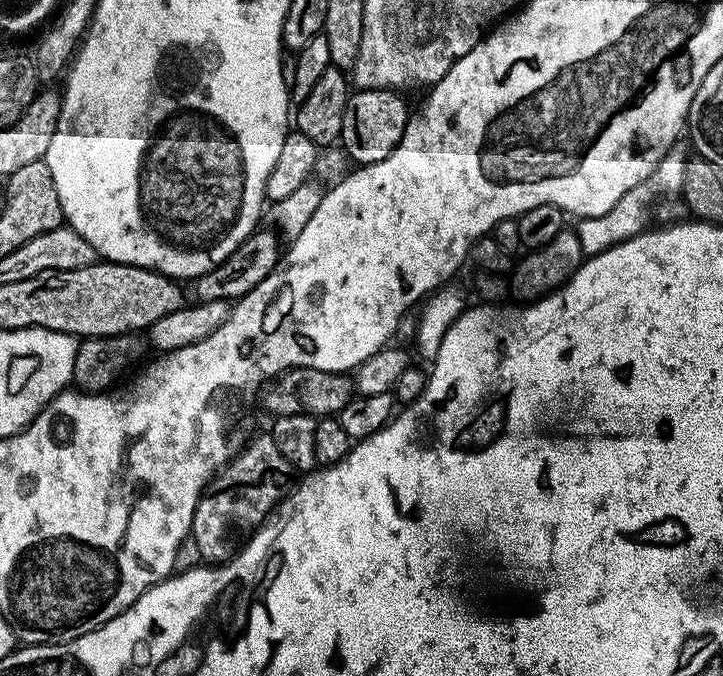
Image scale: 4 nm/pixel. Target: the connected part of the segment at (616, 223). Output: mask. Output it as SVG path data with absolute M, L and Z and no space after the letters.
M679 140L672 144L672 148L663 156L662 162L655 168L653 174L643 179L633 189L622 194L618 200L606 212L598 216L587 216L579 219L576 225L576 231L579 234L579 242L582 244L582 250L586 256L596 255L611 248L615 244L620 244L628 240L637 233L643 231L648 222L646 222L646 212L644 206L650 205L659 195L675 195L679 193L682 186L682 180L685 177L685 166L690 158L690 146L687 141Z

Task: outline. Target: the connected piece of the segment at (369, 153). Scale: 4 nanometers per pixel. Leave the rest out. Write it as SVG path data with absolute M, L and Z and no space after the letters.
M361 88L349 95L346 114L342 114L342 134L339 139L344 151L348 153L349 161L360 166L382 162L382 158L390 155L398 142L402 142L410 107L400 96L403 95L391 88Z

